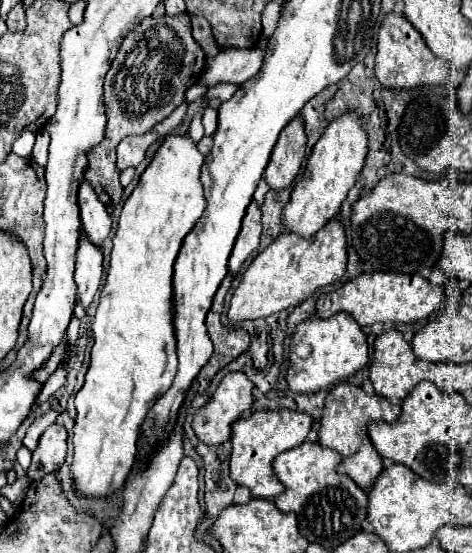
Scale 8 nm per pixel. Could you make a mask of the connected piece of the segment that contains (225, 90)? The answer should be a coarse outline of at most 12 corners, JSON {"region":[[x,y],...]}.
{"region":[[222,83],[208,91],[208,97],[228,101],[238,85]]}

